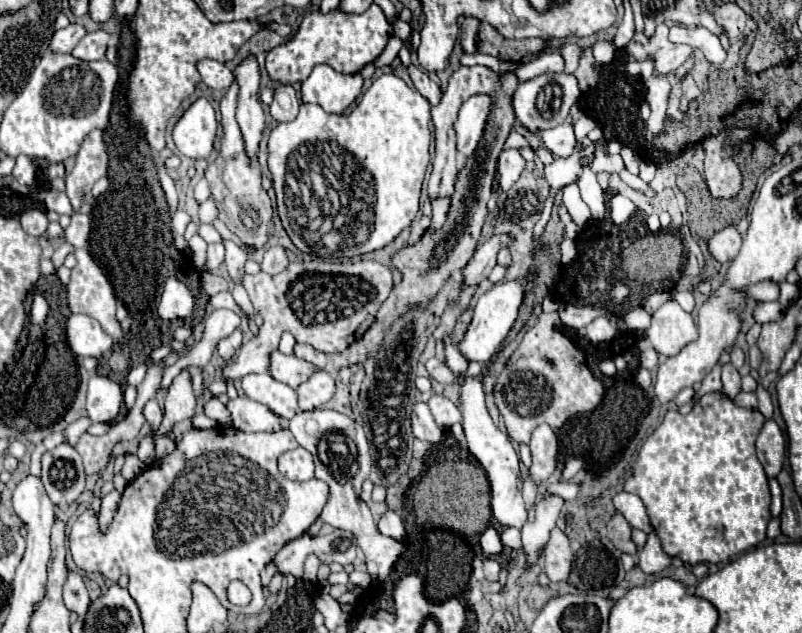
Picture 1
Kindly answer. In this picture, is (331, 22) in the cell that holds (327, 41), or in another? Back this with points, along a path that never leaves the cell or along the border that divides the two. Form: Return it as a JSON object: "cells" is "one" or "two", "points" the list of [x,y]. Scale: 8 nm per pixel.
{"cells":"one","points":[[332,32]]}

